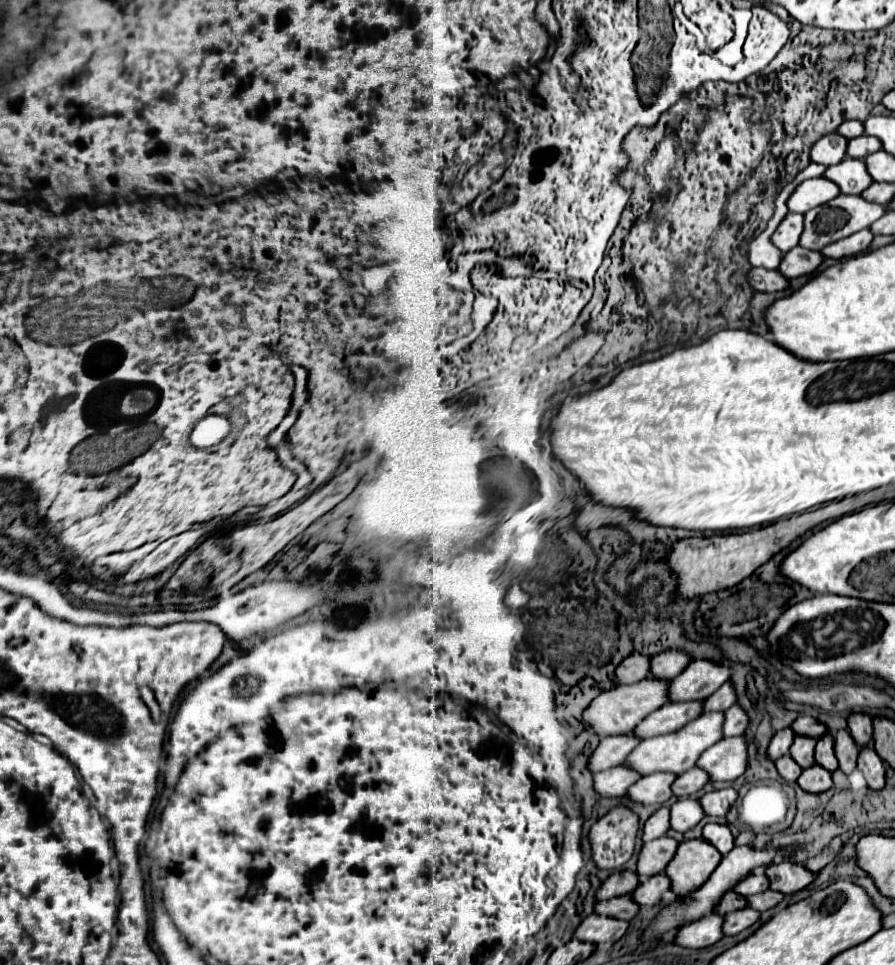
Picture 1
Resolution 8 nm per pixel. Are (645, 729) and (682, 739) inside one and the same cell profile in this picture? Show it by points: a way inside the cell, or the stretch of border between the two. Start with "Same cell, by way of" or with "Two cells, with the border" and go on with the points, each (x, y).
Two cells, with the border (642, 739), (676, 732), (689, 722), (695, 720), (695, 718), (698, 718), (704, 711)

